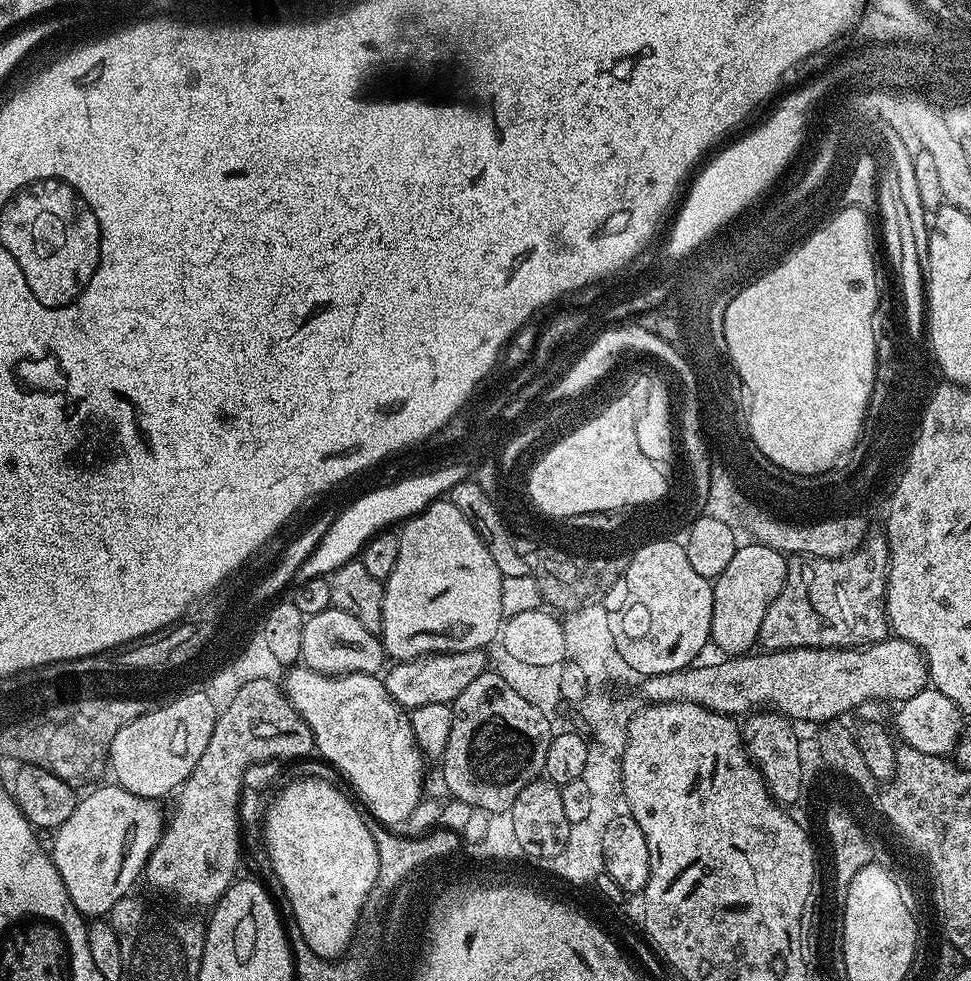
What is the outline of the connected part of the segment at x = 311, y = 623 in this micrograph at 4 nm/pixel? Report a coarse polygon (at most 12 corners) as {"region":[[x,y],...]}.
{"region":[[334,607],[305,619],[303,667],[370,676],[383,639]]}

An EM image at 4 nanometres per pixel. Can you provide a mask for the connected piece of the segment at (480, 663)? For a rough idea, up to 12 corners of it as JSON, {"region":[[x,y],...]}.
{"region":[[483,651],[393,663],[401,708],[451,704],[486,671]]}

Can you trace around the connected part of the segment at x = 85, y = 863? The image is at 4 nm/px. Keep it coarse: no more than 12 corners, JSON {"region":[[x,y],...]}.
{"region":[[117,784],[77,801],[50,855],[75,908],[109,915],[165,813]]}

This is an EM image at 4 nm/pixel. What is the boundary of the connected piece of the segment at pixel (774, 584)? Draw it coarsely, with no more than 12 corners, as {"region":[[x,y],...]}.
{"region":[[739,545],[712,585],[710,640],[757,647],[786,582],[785,553]]}

